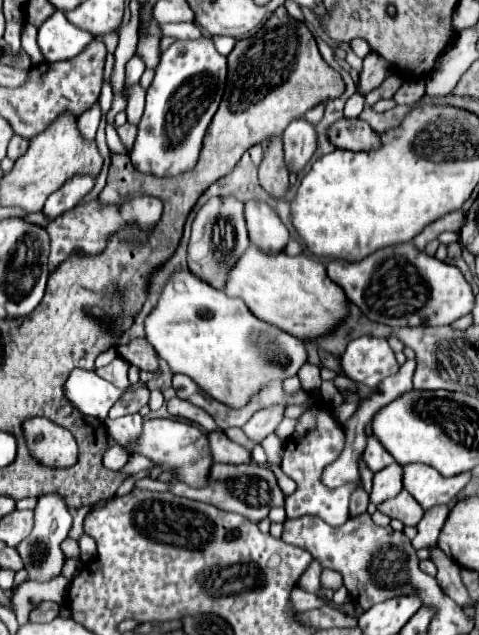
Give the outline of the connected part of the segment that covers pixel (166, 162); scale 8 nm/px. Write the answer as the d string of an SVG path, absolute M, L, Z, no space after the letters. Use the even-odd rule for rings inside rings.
M212 39L176 41L166 49L146 93L144 117L138 125L138 137L130 153L132 165L140 173L154 177L176 177L190 171L198 161L204 133L220 105L224 85L226 57L214 49Z

